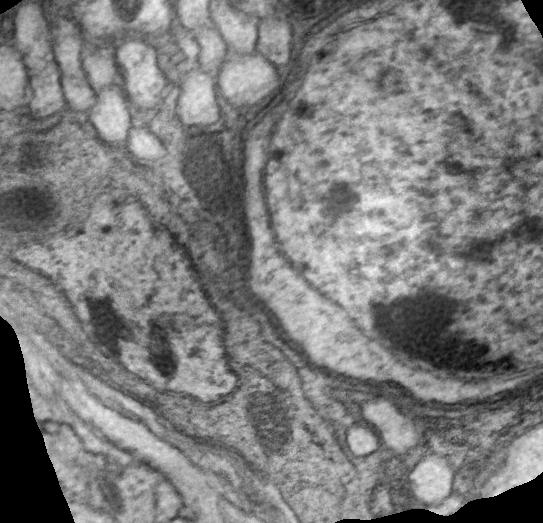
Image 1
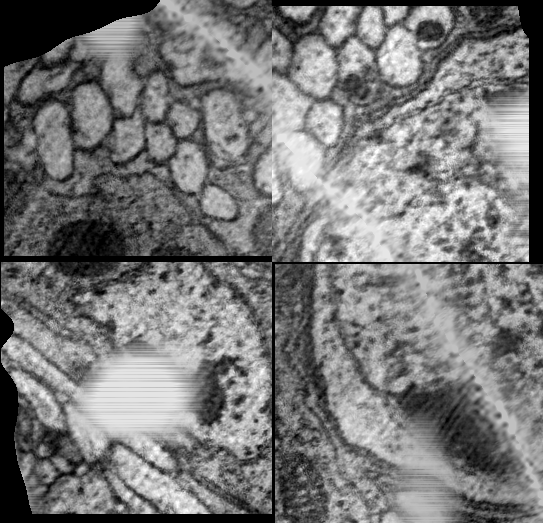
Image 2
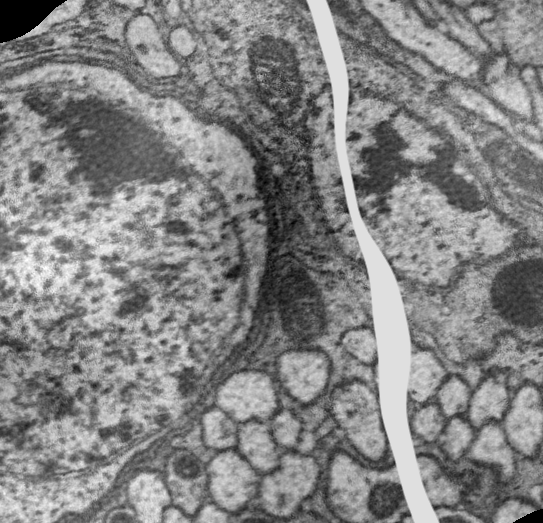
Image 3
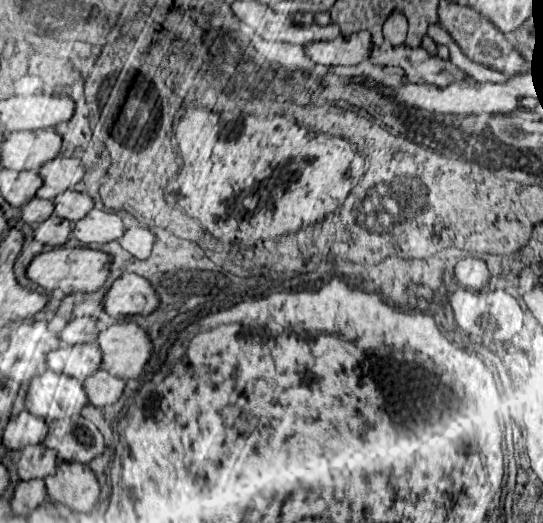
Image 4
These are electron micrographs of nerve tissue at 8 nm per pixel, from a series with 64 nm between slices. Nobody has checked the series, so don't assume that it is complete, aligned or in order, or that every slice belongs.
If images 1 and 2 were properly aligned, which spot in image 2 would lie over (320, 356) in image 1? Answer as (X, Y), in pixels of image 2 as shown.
(353, 434)

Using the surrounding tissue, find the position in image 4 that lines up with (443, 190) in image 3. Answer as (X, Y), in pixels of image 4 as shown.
(241, 145)

